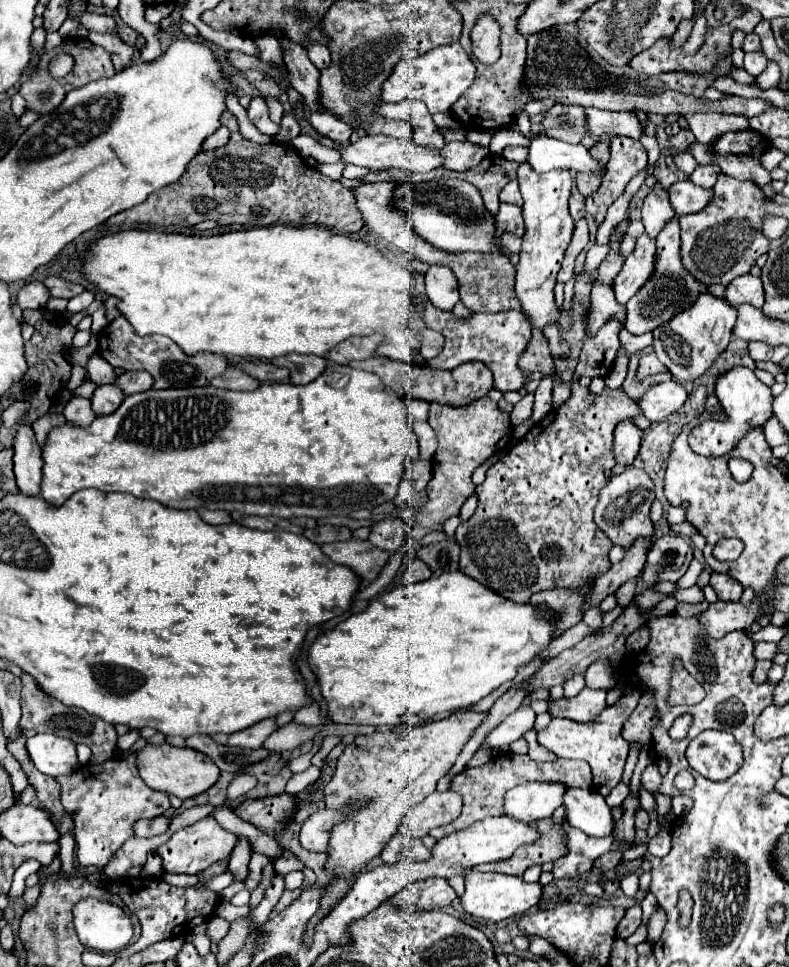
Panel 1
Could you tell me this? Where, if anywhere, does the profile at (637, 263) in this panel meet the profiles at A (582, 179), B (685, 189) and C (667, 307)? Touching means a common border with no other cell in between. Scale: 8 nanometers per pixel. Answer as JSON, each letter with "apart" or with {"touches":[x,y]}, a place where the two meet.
{"A":"apart","B":"apart","C":{"touches":[650,275]}}

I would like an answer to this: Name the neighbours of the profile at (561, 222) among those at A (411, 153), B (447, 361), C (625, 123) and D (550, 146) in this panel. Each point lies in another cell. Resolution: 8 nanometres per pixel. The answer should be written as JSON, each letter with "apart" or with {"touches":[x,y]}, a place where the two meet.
{"A":"apart","B":{"touches":[525,320]},"C":"apart","D":{"touches":[546,171]}}

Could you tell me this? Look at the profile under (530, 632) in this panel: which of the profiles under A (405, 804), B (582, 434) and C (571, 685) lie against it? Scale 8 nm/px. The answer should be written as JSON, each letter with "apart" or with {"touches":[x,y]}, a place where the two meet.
{"A":{"touches":[459,710]},"B":{"touches":[490,588]},"C":"apart"}

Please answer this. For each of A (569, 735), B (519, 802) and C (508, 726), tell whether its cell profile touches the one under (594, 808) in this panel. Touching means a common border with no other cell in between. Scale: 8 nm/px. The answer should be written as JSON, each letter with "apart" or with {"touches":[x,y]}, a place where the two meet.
{"A":{"touches":[598,792]},"B":{"touches":[562,795]},"C":"apart"}

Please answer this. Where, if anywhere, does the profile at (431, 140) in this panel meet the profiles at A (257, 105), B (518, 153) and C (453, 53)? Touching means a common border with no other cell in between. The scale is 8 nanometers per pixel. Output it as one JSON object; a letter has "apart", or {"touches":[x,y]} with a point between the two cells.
{"A":"apart","B":"apart","C":{"touches":[409,99]}}

